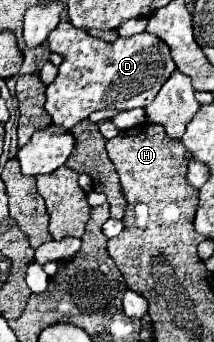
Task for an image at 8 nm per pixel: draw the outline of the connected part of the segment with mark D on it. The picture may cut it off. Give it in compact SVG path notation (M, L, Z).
M61 20L49 34L47 44L51 52L65 56L65 60L59 66L55 82L47 86L45 110L53 118L53 124L63 126L65 130L71 130L95 110L147 108L175 70L169 46L149 32L105 42L103 38L93 38L85 30L71 26L71 22Z

